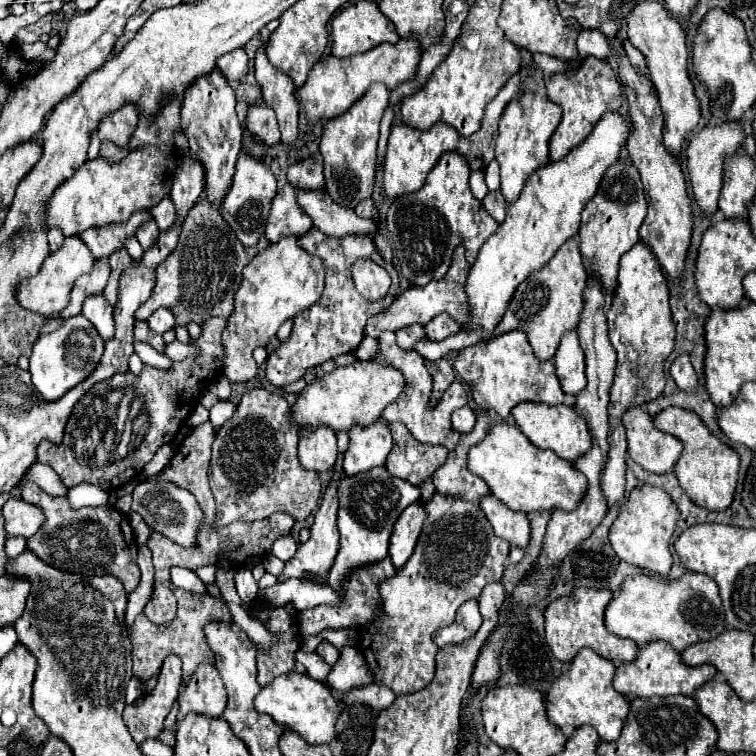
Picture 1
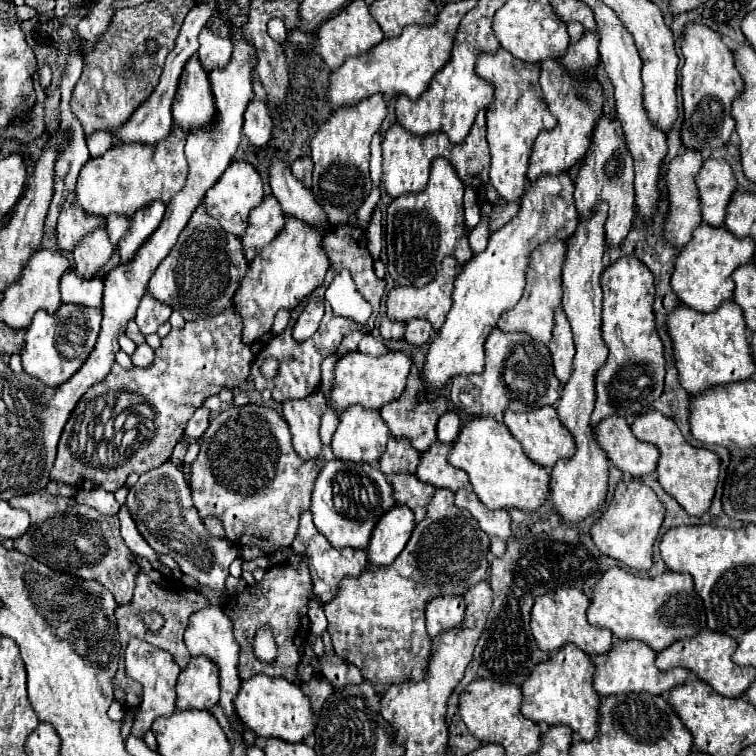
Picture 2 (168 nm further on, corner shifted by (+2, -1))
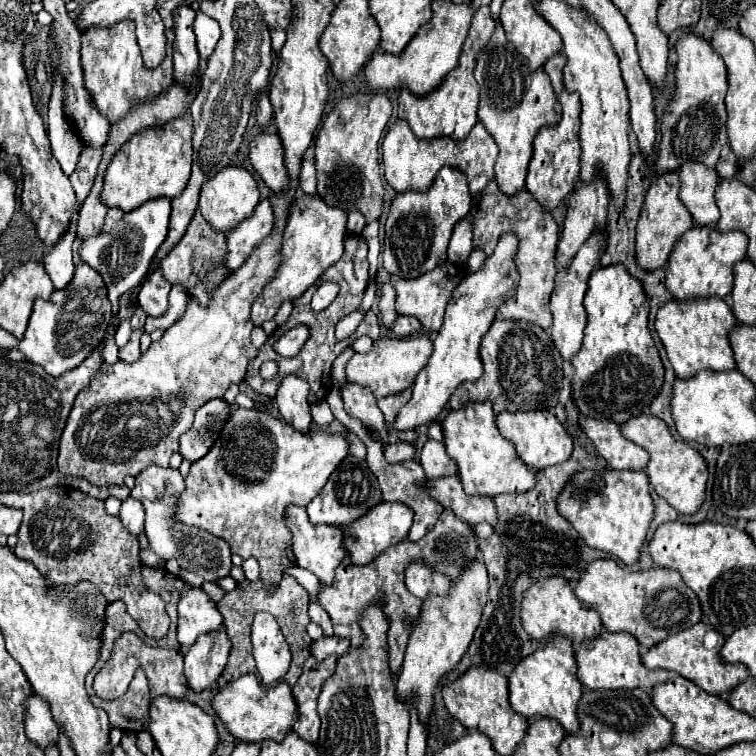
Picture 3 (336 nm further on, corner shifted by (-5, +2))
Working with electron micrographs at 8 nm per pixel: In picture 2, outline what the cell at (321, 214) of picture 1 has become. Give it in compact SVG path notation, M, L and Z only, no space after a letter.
M272 160L268 166L268 176L272 194L280 202L284 214L296 216L310 226L328 226L328 218L324 218L324 212L320 210L320 206L316 206L312 192L306 190L302 182L292 176L288 162Z

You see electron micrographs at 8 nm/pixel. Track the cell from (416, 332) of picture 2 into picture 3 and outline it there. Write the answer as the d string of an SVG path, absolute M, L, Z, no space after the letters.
M397 317L397 321L391 327L391 331L397 337L411 337L411 335L419 333L421 329L423 329L423 325L415 317Z

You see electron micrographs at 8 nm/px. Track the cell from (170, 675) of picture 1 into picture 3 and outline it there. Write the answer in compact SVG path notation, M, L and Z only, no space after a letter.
M123 633L115 641L115 651L109 663L95 675L93 690L95 695L103 700L111 700L120 697L125 693L131 679L135 677L135 671L143 669L147 679L149 679L149 689L151 689L151 699L157 699L161 695L173 697L173 699L183 699L187 693L187 681L183 675L183 655L175 649L165 649L165 647L149 647L145 645L137 633Z

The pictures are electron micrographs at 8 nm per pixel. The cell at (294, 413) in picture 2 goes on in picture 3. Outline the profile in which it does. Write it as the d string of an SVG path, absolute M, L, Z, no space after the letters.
M293 375L281 381L279 391L275 395L283 419L301 433L309 433L311 423L313 423L307 395L309 395L309 385Z

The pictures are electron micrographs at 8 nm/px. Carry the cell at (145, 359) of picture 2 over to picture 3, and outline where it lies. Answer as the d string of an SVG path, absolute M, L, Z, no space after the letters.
M133 331L131 341L129 341L123 349L119 349L119 357L121 357L121 361L125 361L125 363L135 363L135 361L139 361L139 359L141 359L139 333L137 333L137 331Z

